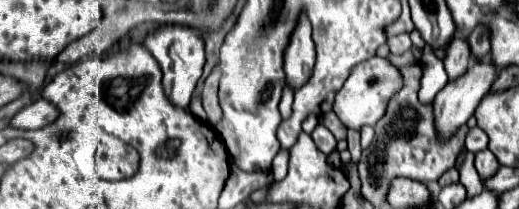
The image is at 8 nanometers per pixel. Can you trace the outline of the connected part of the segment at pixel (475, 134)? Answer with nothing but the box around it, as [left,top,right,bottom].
[466,127,488,153]

